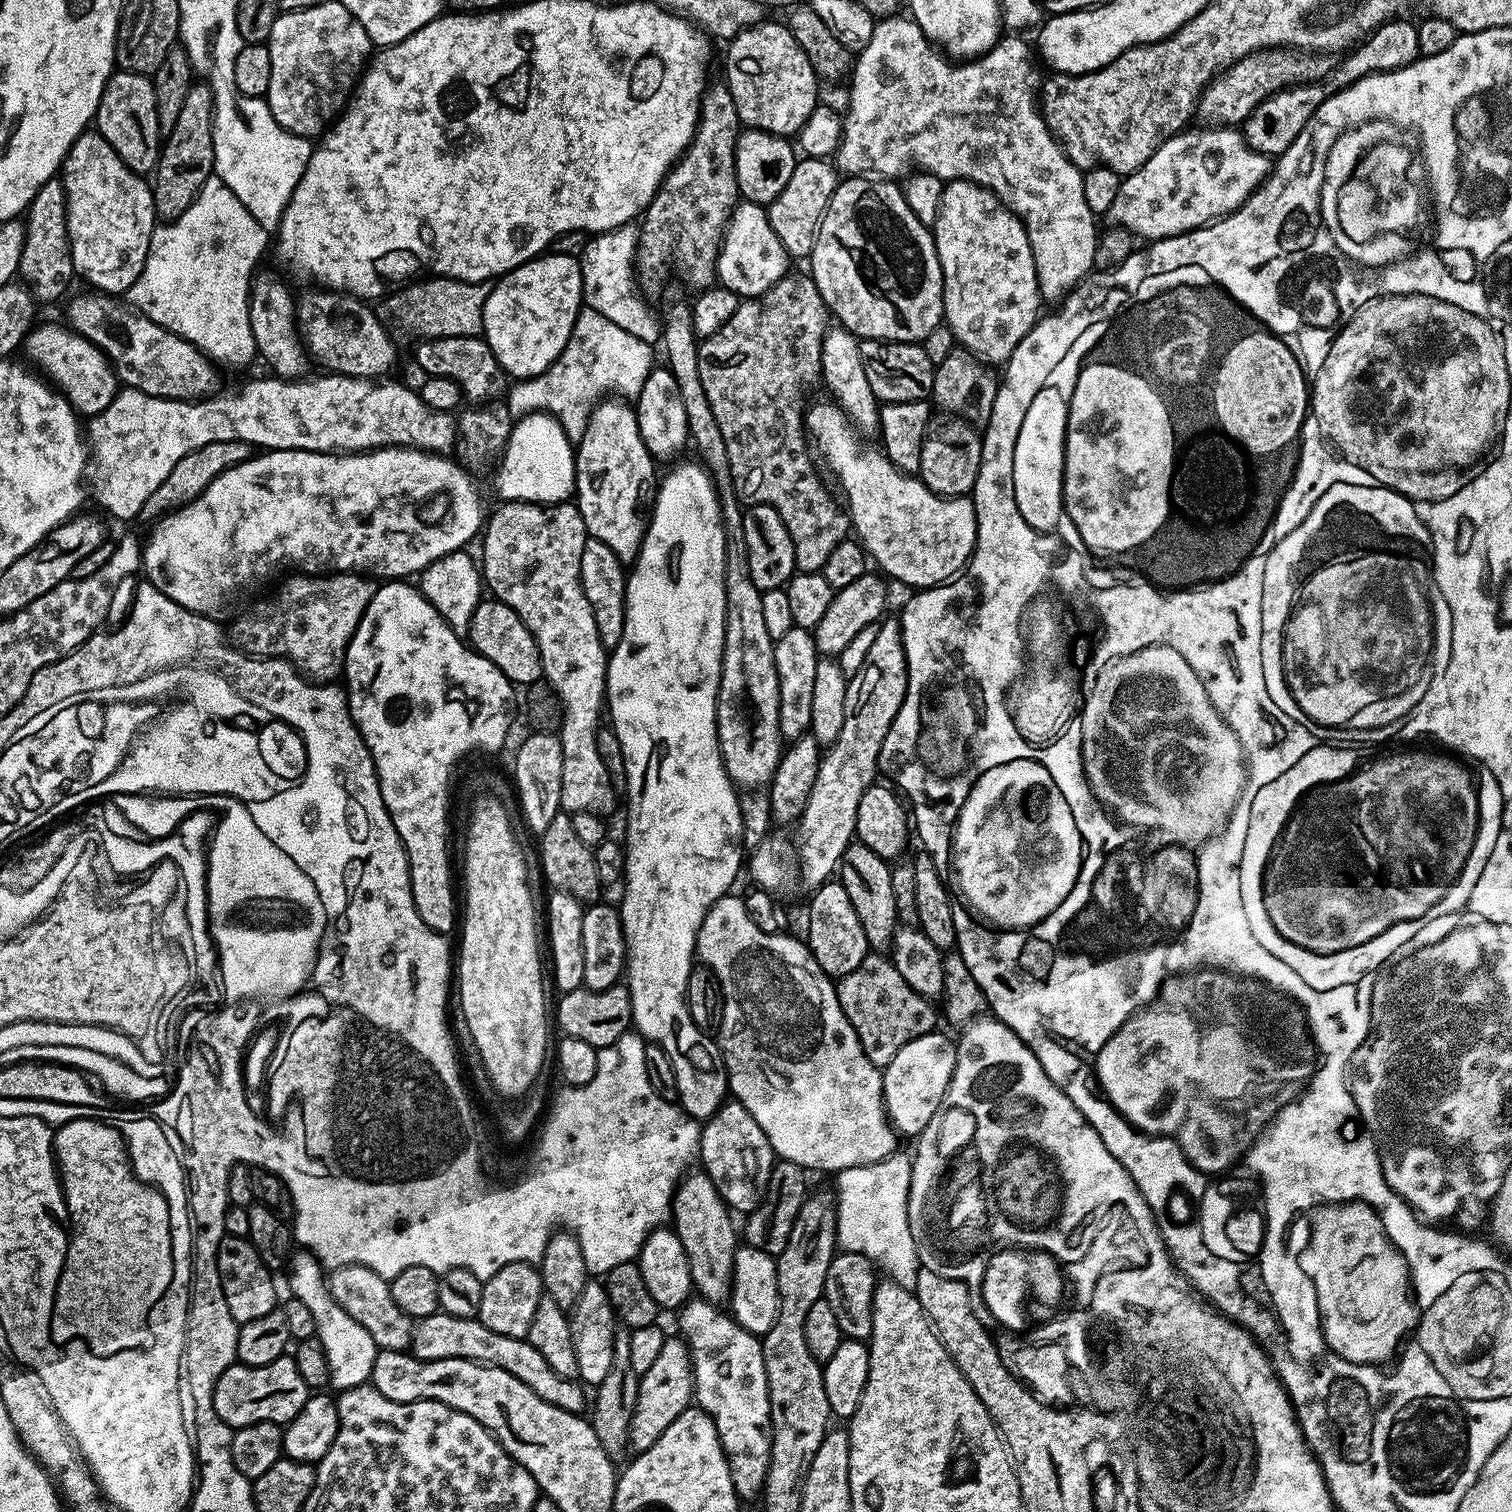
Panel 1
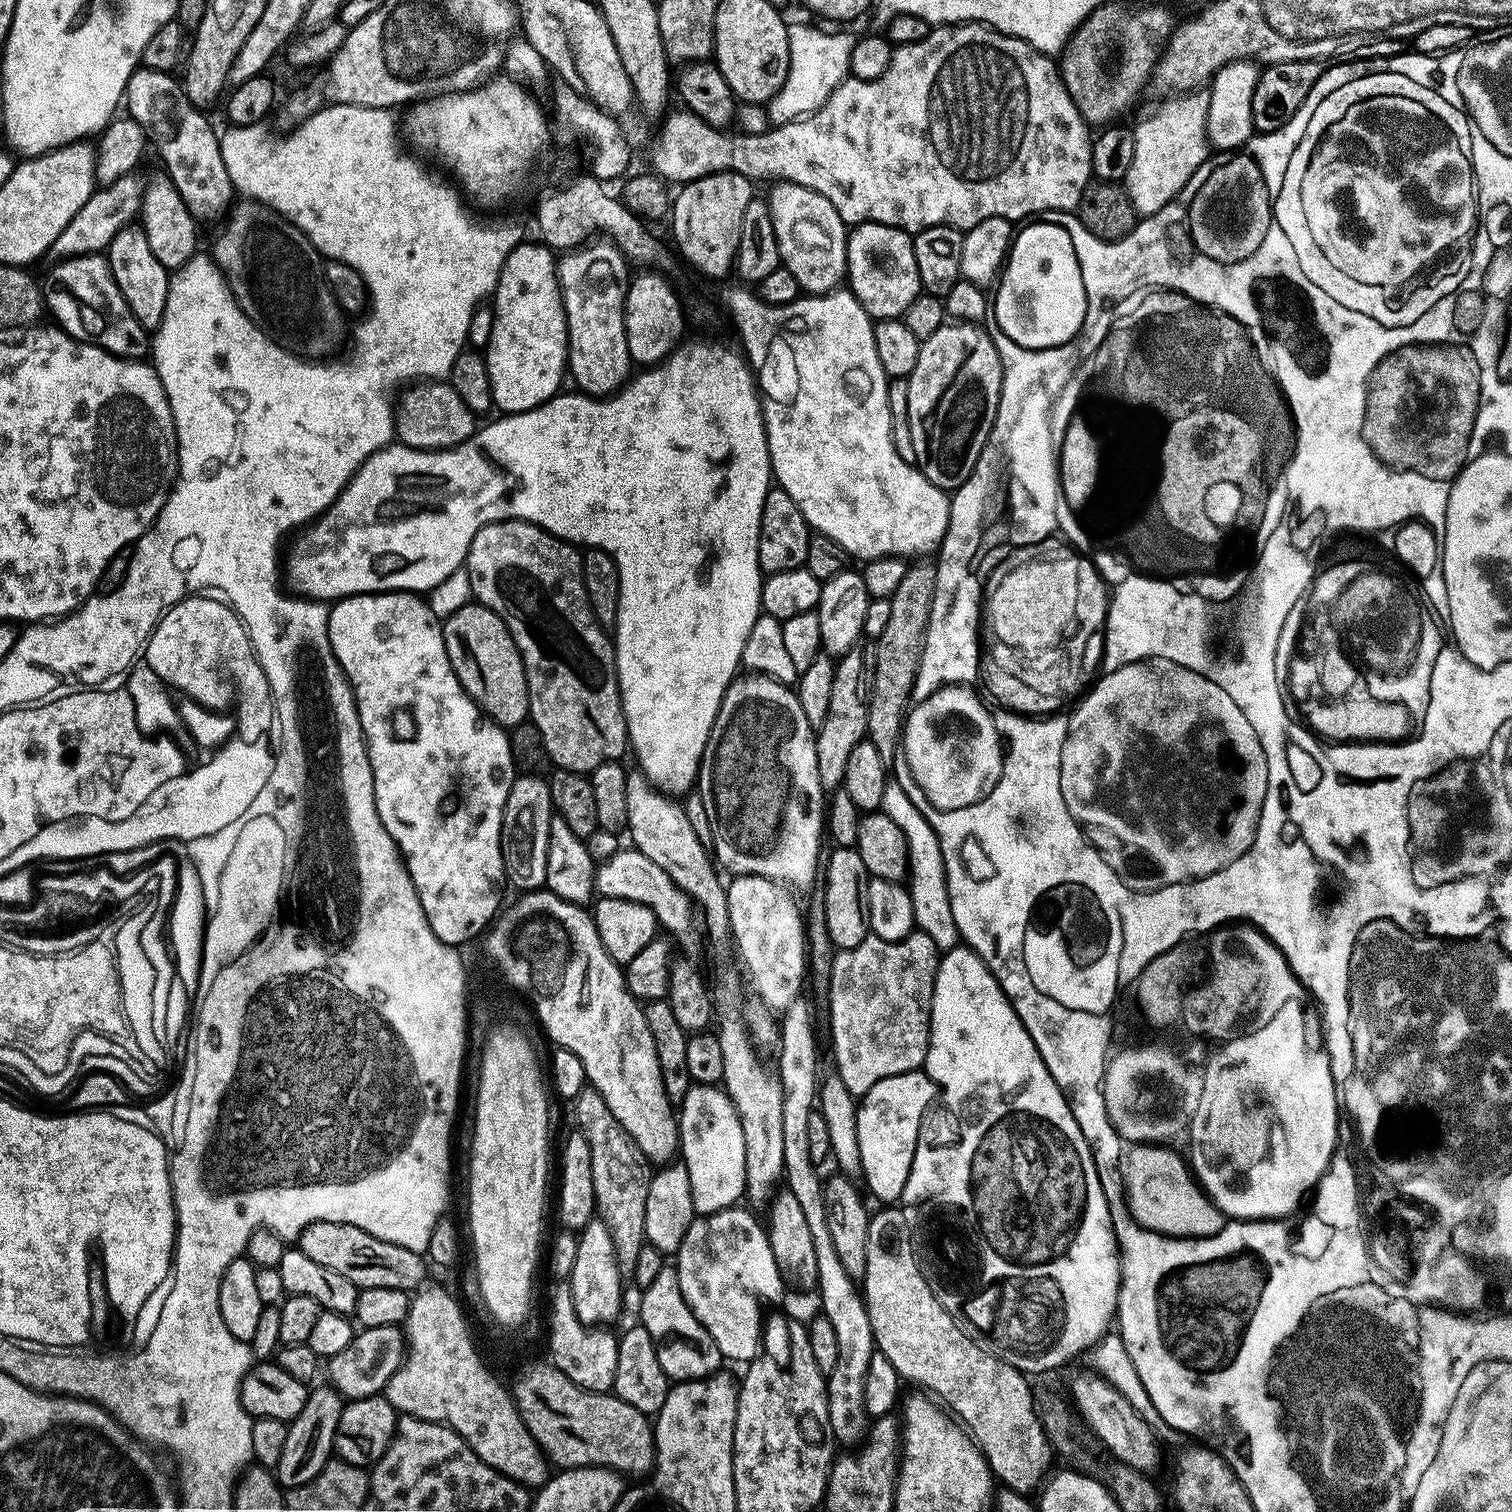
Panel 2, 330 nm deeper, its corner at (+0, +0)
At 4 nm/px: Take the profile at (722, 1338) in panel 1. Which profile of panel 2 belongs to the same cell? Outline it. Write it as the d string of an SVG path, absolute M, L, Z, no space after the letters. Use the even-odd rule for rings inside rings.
M666 1266L650 1282L650 1286L643 1289L640 1300L639 1323L644 1325L650 1338L656 1343L658 1362L662 1370L673 1381L702 1380L717 1371L722 1364L722 1357L714 1338L702 1326L702 1322L690 1310L680 1292L680 1283L676 1277L675 1267Z

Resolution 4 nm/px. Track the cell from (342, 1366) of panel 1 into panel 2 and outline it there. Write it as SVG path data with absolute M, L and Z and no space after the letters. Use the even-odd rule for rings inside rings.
M332 1386L315 1388L309 1391L302 1410L288 1424L286 1446L282 1450L282 1458L274 1469L277 1481L285 1489L297 1488L312 1481L322 1471L334 1452L336 1427L345 1401Z

